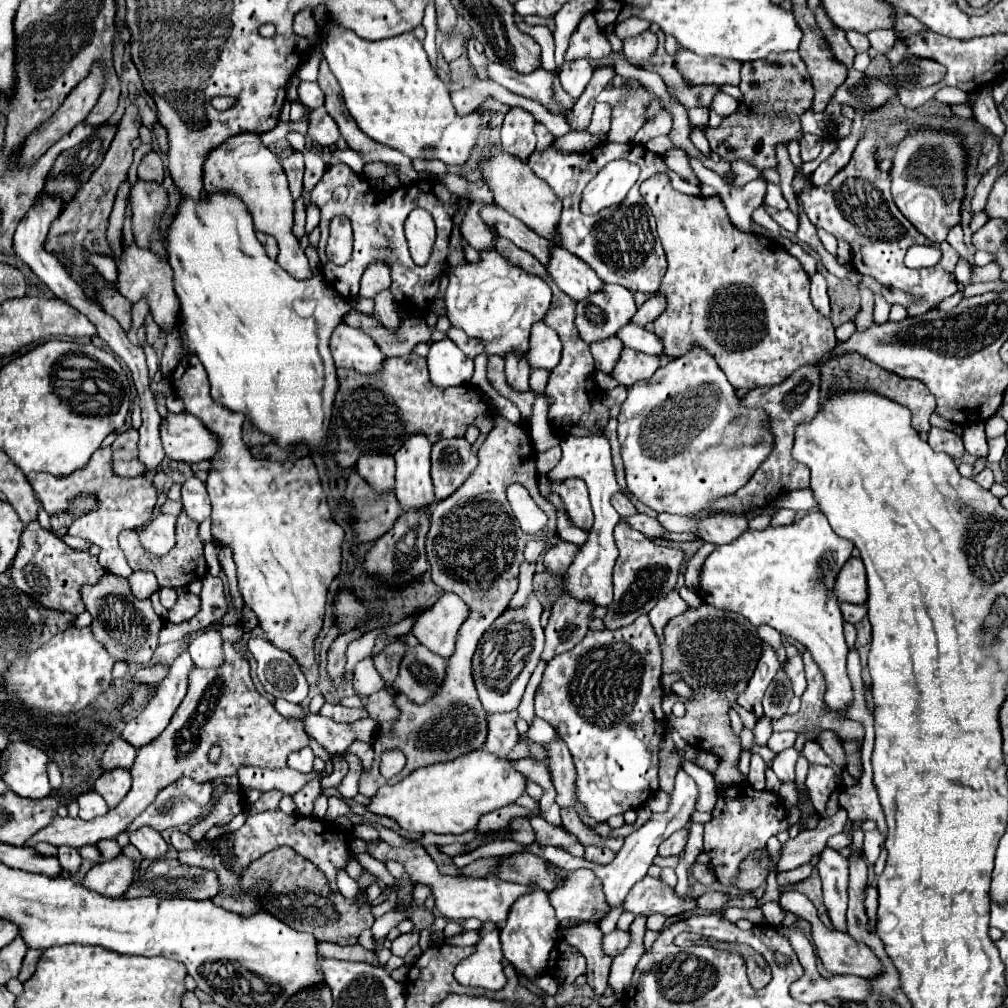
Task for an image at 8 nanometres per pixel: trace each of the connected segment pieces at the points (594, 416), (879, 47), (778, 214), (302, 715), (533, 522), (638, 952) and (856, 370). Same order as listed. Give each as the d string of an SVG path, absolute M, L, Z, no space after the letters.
M499 238L497 240L497 250L503 252L513 264L521 266L523 270L527 270L529 274L537 274L541 276L553 290L553 302L551 308L545 316L545 324L549 328L553 328L561 342L563 342L563 358L561 362L551 370L551 380L547 382L547 394L553 398L553 406L549 408L549 420L555 426L559 436L587 436L587 434L595 434L595 432L603 432L607 420L609 420L609 410L603 406L603 392L595 386L593 382L593 374L595 374L595 366L593 366L593 356L589 352L589 346L579 338L577 328L575 328L575 300L565 296L557 284L553 282L553 278L549 276L549 272L545 272L545 266L533 258L531 254L527 254L525 250L517 248L511 240Z
M875 30L875 32L869 32L867 38L869 38L871 48L873 48L875 52L887 52L887 50L891 50L891 48L897 44L897 40L899 40L899 36L897 36L893 30Z
M789 208L787 210L769 210L771 212L771 216L775 216L775 222L783 228L783 230L787 230L787 232L797 232L797 228L799 228L799 216L795 214L795 212L791 212Z
M277 700L275 708L285 718L297 718L303 722L303 728L309 738L313 738L317 744L321 744L331 756L341 756L351 746L351 742L361 740L371 744L377 722L373 718L357 720L355 724L337 724L331 718L319 716L319 714L307 714L303 706Z
M511 484L507 488L507 498L523 532L537 534L543 530L543 526L547 524L547 516L537 508L537 504L521 484Z
M637 916L631 924L631 942L629 946L613 958L613 966L611 966L611 974L609 974L609 986L613 988L615 996L617 998L623 998L625 990L629 988L631 984L631 976L633 976L633 970L637 966L637 962L641 960L641 956L645 954L645 948L643 948L643 934L645 934L645 920L643 916Z
M853 352L843 354L843 356L833 358L823 364L823 368L821 368L821 404L829 396L829 392L841 392L841 390L873 390L881 396L887 396L889 400L893 400L897 404L907 406L913 414L913 428L917 432L929 432L929 428L931 428L929 418L935 410L935 396L925 388L925 384L921 384L917 380L899 378L859 354L853 354Z

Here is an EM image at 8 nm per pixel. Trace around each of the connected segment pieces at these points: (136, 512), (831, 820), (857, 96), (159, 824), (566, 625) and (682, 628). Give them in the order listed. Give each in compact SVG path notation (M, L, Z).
M109 434L105 438L103 446L93 454L91 462L85 468L73 472L71 476L55 478L55 476L45 474L45 472L29 472L27 480L33 486L35 494L39 496L39 500L41 500L41 504L49 516L69 512L71 500L75 500L77 496L85 496L85 494L97 496L97 504L87 514L83 514L81 518L77 518L69 526L69 536L79 536L79 538L85 538L85 540L97 544L101 548L99 564L105 570L109 570L117 576L131 576L133 570L129 568L129 564L127 564L127 560L119 548L117 536L123 530L143 528L151 520L151 516L157 508L157 490L155 490L151 478L119 478L113 472L113 468L111 468L111 458L113 458L111 444L113 444L115 436L117 434Z
M839 808L833 816L821 818L819 828L803 830L799 836L789 838L781 846L779 860L775 864L775 872L785 872L785 870L793 870L797 866L807 864L813 858L813 854L819 854L821 850L825 850L827 840L833 834L839 834L843 830L845 822L847 822L847 812L843 808Z
M909 56L905 58L897 68L889 68L885 60L873 60L873 64L865 72L849 70L847 80L843 86L837 90L835 100L837 102L847 102L861 118L865 118L869 112L875 112L887 104L893 104L897 100L897 92L901 88L927 88L931 84L937 84L945 76L945 68L929 58L919 58L919 56Z
M181 778L177 782L173 782L171 786L163 788L157 798L127 826L127 834L143 828L143 826L149 826L149 828L155 828L157 832L163 832L167 828L179 828L191 820L197 820L199 816L203 816L207 810L209 810L209 800L211 800L211 784L209 782L195 782L191 778Z
M565 592L553 604L553 614L549 624L545 626L545 650L541 652L541 660L549 662L553 656L569 652L569 648L577 646L591 622L593 604L581 604L569 598Z
M701 604L673 618L665 626L663 636L663 672L681 672L683 682L693 690L693 696L685 704L685 716L673 718L675 730L695 748L715 756L739 756L741 744L739 736L731 730L729 710L747 688L761 658L763 642L757 636L757 626L749 624L745 616L737 616L737 612L721 612L719 608Z

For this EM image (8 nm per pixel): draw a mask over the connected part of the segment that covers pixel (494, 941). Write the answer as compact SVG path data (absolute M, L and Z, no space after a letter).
M485 922L481 932L481 940L475 946L475 954L463 960L455 968L455 980L463 986L485 988L485 990L499 990L505 986L505 974L501 968L501 942L499 930L493 922Z

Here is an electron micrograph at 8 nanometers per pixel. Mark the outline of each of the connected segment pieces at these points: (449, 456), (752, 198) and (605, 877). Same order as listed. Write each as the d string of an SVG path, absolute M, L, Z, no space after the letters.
M465 438L439 440L431 450L431 478L437 500L449 498L477 468L477 456L473 454Z
M689 158L689 164L703 184L709 184L721 192L721 200L729 212L733 226L739 228L741 232L751 232L751 214L757 206L763 204L763 198L767 192L767 182L763 178L757 178L739 190L735 186L729 186L713 170L705 168L699 158Z
M681 768L677 772L677 778L675 778L675 788L669 796L669 806L665 812L661 814L651 814L651 818L639 828L635 830L631 836L625 838L625 844L623 848L617 852L617 856L609 862L609 864L595 864L595 862L587 862L583 864L583 868L589 868L595 872L597 878L601 878L603 882L603 892L607 896L607 902L611 906L611 910L607 912L605 920L599 924L601 932L603 934L609 934L615 930L615 924L617 924L617 918L621 916L621 904L623 904L623 898L627 896L627 892L633 888L635 882L639 882L641 878L645 878L647 874L647 868L653 864L653 858L657 856L657 848L663 840L667 840L673 832L685 828L691 820L691 814L695 812L695 802L697 802L697 796L699 796L699 788L695 784L695 780Z

